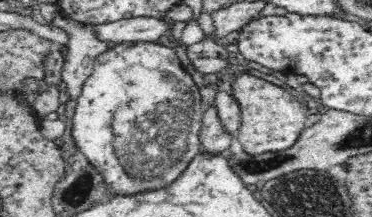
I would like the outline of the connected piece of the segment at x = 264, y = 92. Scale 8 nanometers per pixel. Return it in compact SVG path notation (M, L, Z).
M247 72L239 73L231 82L229 94L239 104L241 127L237 137L243 149L249 154L286 150L295 144L306 128L308 116L301 107L299 98L291 96L287 90L263 78L249 75Z

